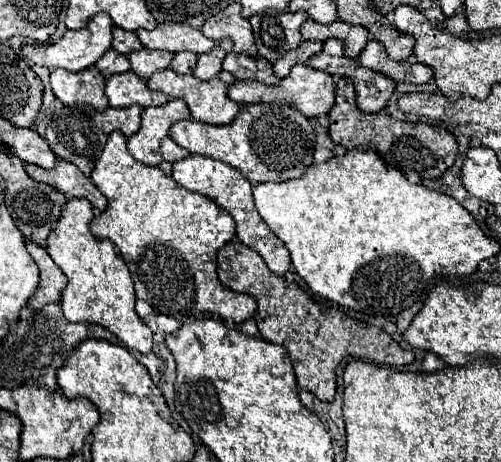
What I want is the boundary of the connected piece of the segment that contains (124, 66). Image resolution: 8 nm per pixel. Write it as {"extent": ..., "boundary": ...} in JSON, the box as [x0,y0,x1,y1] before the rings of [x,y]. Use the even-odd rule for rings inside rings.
{"extent":[96,50,130,78],"boundary":[[[108,50],[104,52],[98,62],[96,62],[96,68],[108,78],[112,74],[120,74],[120,72],[128,72],[130,70],[130,62],[128,62],[128,56],[124,54],[116,54],[116,50]]]}

